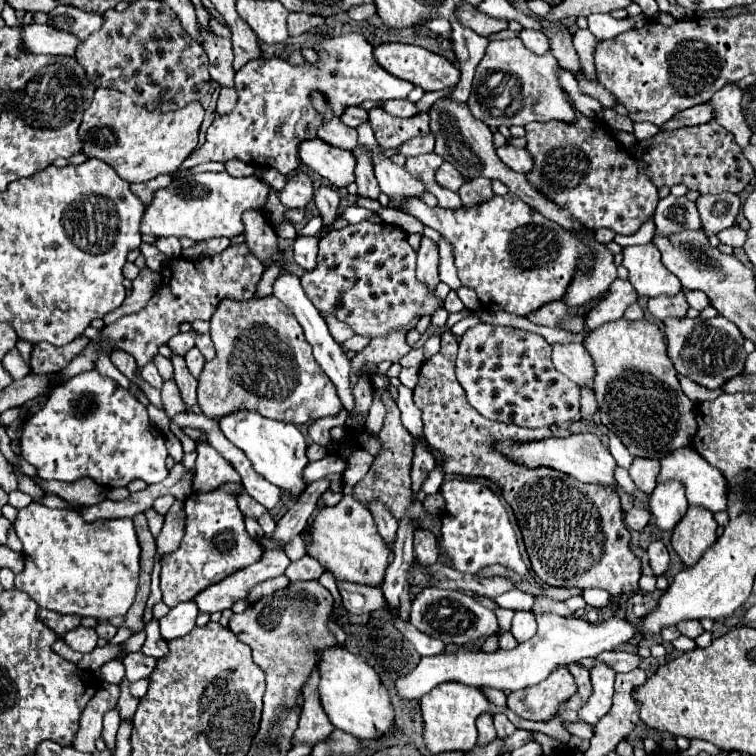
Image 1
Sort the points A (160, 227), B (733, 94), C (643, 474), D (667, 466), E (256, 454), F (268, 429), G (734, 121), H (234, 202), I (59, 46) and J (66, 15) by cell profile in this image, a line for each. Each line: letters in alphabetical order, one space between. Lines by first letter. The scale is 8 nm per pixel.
A H
B G
C
D
E F
I
J

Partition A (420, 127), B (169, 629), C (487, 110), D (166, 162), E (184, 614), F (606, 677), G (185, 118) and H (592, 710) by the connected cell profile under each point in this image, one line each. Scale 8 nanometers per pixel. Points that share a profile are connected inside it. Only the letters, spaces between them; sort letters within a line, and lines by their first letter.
A
B E
C
D G
F H

